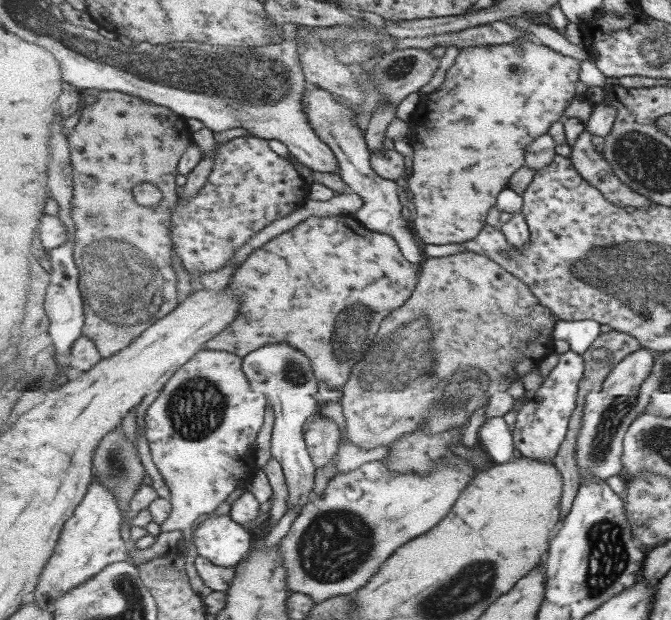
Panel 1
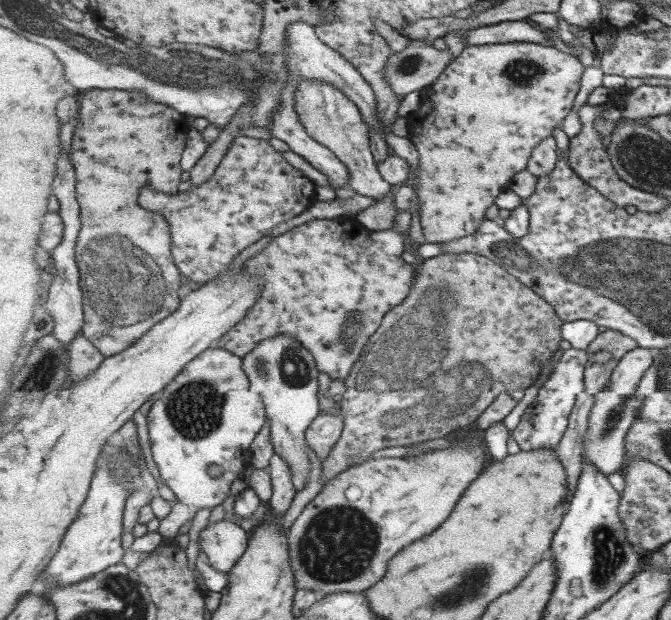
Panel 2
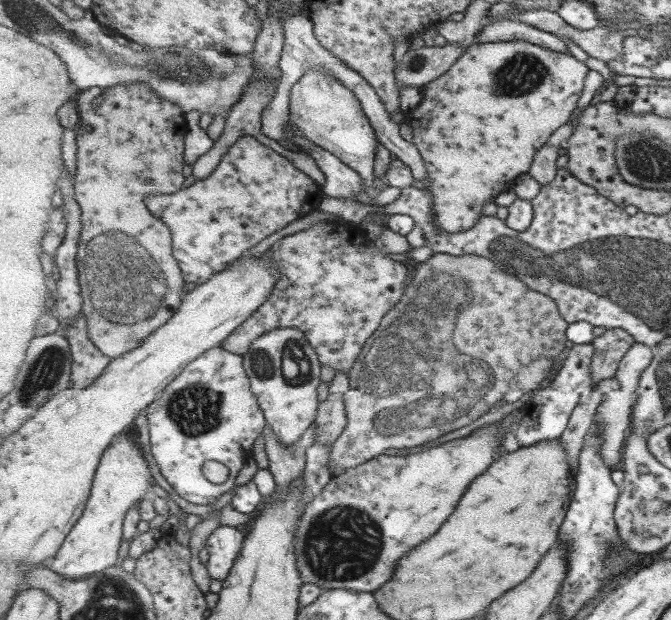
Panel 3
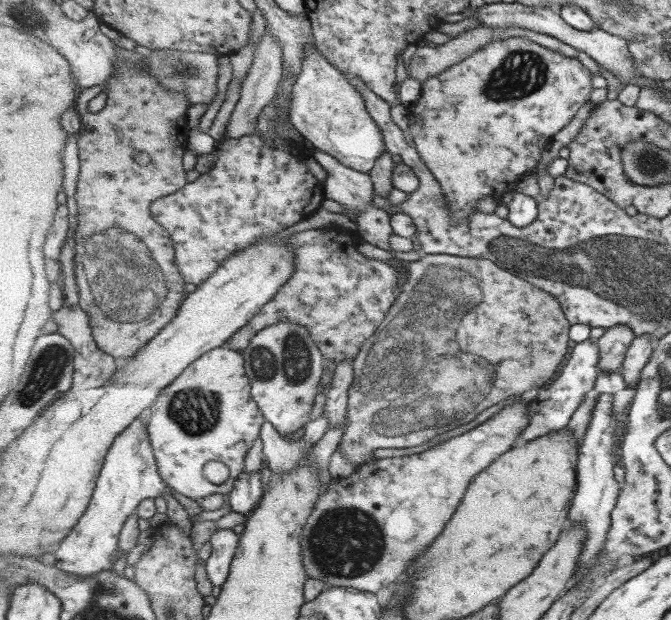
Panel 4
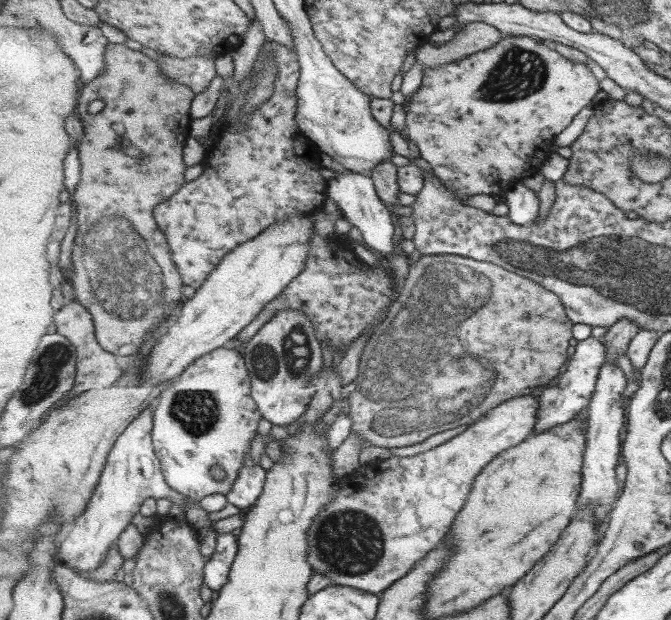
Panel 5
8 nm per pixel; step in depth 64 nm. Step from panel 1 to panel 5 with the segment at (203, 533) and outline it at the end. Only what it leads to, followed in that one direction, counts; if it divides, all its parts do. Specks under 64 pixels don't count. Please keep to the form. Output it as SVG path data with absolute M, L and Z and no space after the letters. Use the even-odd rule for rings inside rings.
M235 534L218 535L215 552L210 556L204 568L204 584L213 592L220 591L229 582L239 548L239 538Z

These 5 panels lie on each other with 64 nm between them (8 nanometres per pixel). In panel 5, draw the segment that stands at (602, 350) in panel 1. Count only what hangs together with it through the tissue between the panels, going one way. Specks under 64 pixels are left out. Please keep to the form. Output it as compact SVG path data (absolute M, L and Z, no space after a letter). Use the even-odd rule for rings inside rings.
M621 318L616 325L611 326L602 338L605 344L605 352L607 352L605 364L619 366L621 354L628 354L631 342L639 332L639 326L631 319Z

